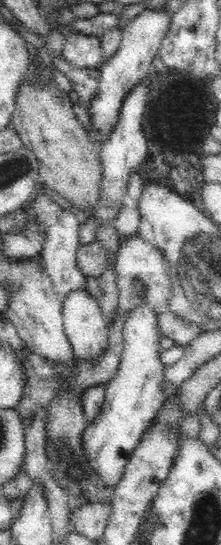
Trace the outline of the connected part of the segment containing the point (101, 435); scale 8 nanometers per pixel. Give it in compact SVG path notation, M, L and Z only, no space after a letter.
M139 304L125 312L123 324L123 352L119 358L117 373L105 384L106 395L99 415L83 432L83 451L89 467L101 477L101 483L115 489L123 477L123 470L134 449L142 440L157 412L161 411L166 399L162 387L164 367L159 359L160 328L156 321L157 310Z

